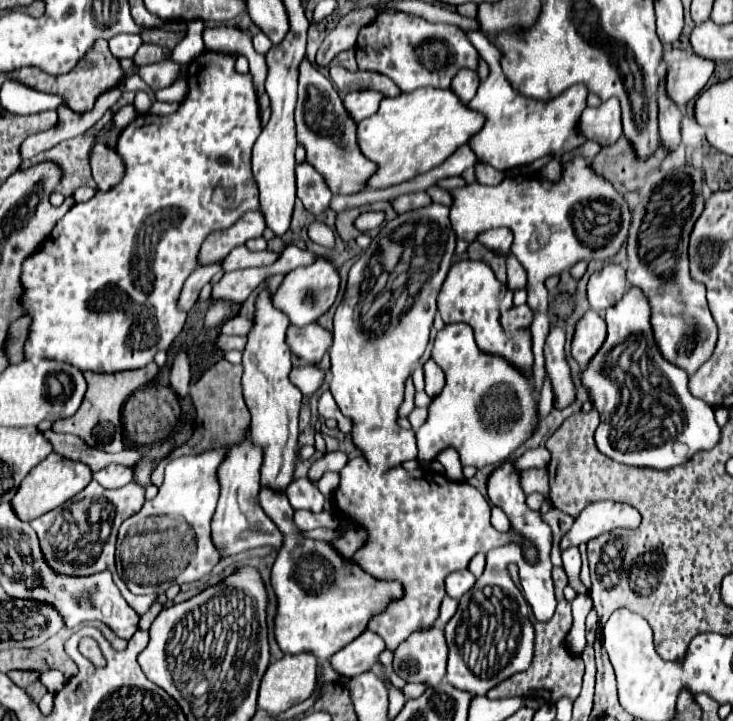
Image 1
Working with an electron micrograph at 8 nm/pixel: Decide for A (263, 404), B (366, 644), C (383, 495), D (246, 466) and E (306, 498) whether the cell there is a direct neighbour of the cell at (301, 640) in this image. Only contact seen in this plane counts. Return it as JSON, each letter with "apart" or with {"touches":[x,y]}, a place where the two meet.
{"A":{"touches":[272,488]},"B":{"touches":[348,643]},"C":{"touches":[380,580]},"D":{"touches":[271,519]},"E":{"touches":[289,501]}}

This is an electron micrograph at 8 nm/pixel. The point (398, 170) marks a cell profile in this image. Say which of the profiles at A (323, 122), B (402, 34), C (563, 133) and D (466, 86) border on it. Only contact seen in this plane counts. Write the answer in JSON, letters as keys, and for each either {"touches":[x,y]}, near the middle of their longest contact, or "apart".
{"A":{"touches":[364,156]},"B":{"touches":[426,86]},"C":{"touches":[483,122]},"D":{"touches":[458,97]}}

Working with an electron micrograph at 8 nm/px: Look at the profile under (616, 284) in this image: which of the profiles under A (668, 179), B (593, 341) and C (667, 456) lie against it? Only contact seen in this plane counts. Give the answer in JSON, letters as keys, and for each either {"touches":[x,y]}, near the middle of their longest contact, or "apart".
{"A":{"touches":[625,276]},"B":{"touches":[596,310]},"C":{"touches":[617,301]}}

